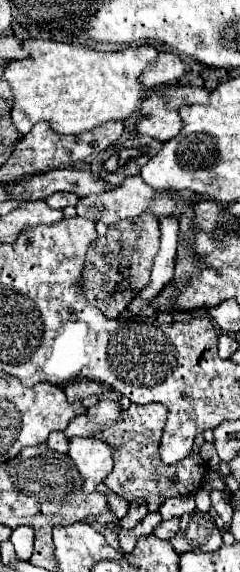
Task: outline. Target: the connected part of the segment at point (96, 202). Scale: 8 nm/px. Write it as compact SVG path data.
M135 175L135 177L127 177L119 187L113 187L105 193L79 197L75 209L77 209L77 215L81 215L81 217L87 217L91 221L103 221L105 225L113 225L119 219L131 219L131 217L137 217L141 213L151 213L157 219L169 217L177 209L177 201L179 201L177 193L157 191L157 189L149 187L139 175Z

